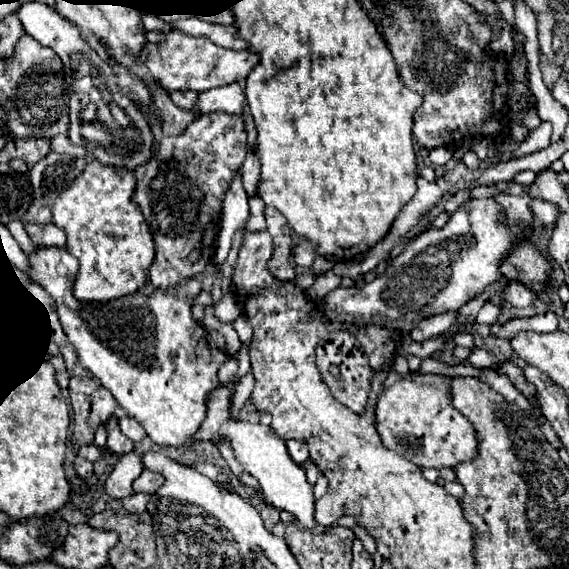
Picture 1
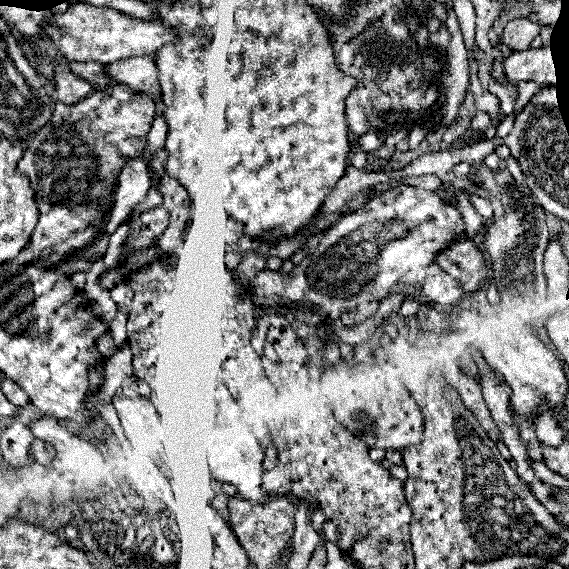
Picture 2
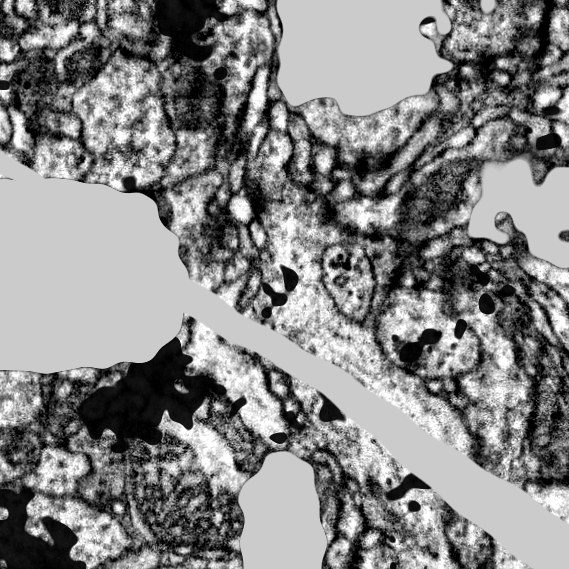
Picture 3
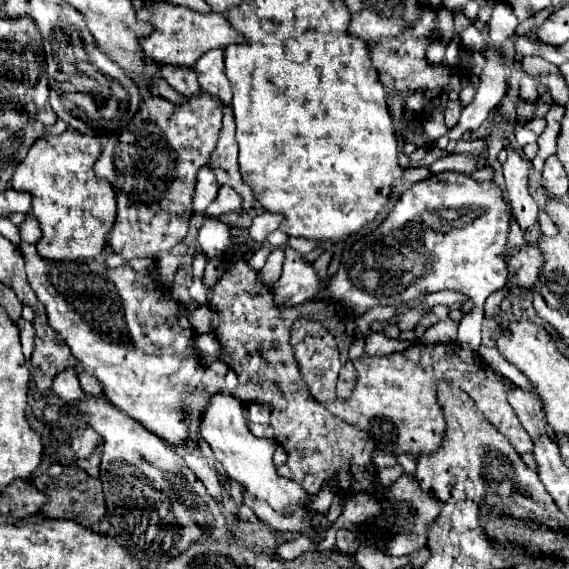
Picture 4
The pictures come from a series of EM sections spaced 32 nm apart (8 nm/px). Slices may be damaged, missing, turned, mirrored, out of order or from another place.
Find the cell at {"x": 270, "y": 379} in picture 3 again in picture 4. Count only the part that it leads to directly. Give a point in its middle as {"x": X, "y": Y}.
{"x": 257, "y": 413}

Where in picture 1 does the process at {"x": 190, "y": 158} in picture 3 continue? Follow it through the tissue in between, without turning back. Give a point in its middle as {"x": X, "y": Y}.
{"x": 182, "y": 192}

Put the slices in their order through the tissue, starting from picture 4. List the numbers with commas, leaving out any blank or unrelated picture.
4, 2, 1, 3

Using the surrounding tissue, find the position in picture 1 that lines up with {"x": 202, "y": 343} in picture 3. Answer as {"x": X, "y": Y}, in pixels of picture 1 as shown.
{"x": 216, "y": 418}

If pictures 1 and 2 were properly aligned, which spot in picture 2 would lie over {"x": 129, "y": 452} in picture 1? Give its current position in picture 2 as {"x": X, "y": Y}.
{"x": 16, "y": 417}

